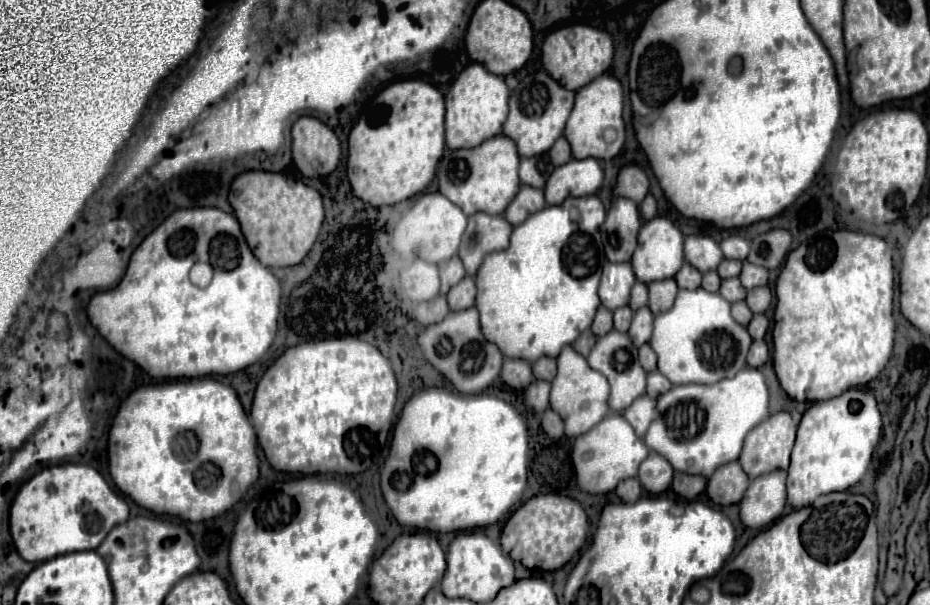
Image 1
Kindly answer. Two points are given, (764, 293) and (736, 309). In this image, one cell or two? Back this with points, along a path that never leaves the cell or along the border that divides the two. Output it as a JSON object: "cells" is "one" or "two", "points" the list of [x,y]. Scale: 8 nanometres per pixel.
{"cells":"two","points":[[745,301],[746,305],[749,307],[749,310],[751,310],[751,312],[753,312],[754,315]]}

